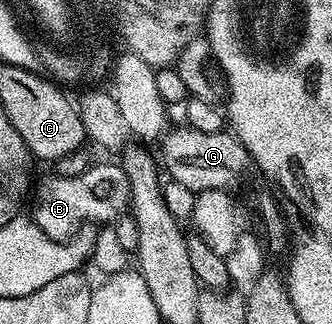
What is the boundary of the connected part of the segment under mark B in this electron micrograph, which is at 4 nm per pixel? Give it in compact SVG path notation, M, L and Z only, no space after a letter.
M94 163L77 177L61 177L48 174L36 183L33 199L35 210L31 212L40 229L52 240L68 241L81 224L85 222L114 223L124 215L131 204L130 183L126 172L118 163Z

